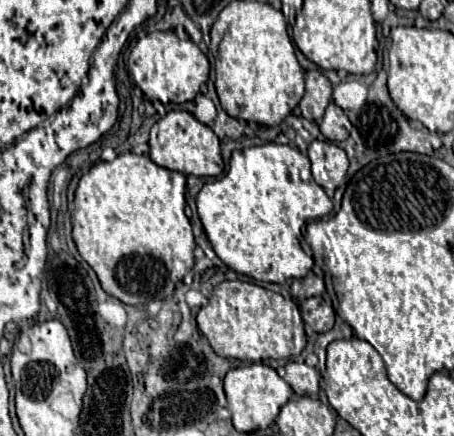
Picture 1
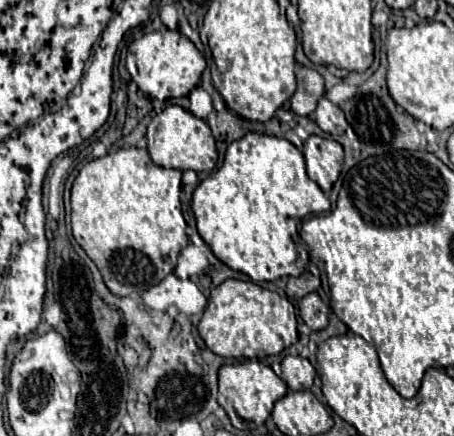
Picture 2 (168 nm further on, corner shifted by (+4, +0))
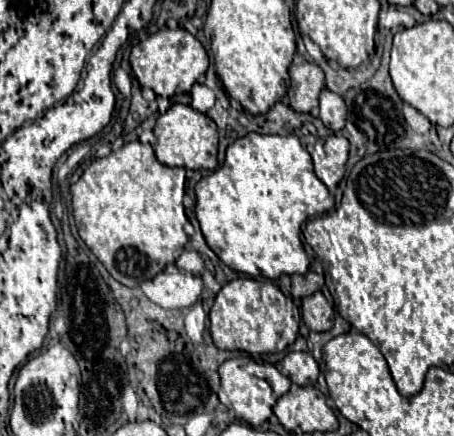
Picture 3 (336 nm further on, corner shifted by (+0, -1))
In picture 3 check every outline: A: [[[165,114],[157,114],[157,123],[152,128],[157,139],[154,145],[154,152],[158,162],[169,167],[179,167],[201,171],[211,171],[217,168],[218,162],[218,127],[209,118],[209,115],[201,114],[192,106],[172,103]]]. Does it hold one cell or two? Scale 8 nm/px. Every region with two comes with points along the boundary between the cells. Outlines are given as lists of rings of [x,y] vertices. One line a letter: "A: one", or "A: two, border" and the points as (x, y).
A: one

